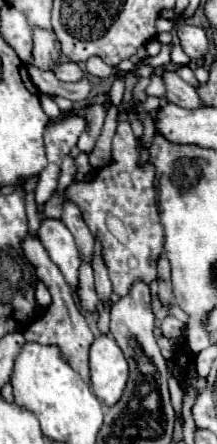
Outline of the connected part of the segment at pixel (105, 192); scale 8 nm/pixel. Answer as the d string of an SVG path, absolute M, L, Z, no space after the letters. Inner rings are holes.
M127 121L117 123L117 133L113 137L113 161L95 173L91 183L71 183L63 195L79 205L83 219L91 233L103 245L103 259L109 269L109 277L113 283L113 291L117 295L125 295L135 281L151 283L157 277L155 261L163 249L163 227L157 215L157 197L155 197L155 169L145 163L145 167L137 165L135 137L131 125ZM107 217L117 217L125 227L125 237L119 239L107 229Z

